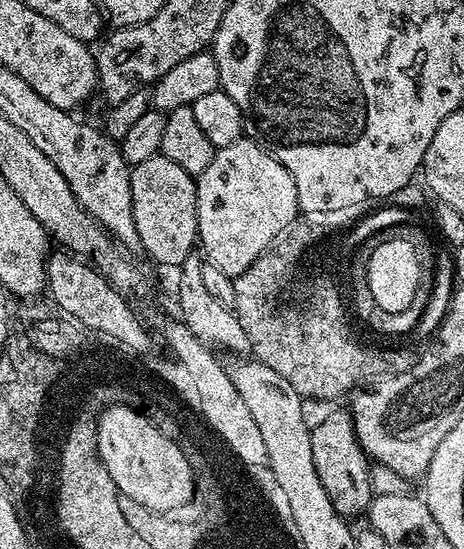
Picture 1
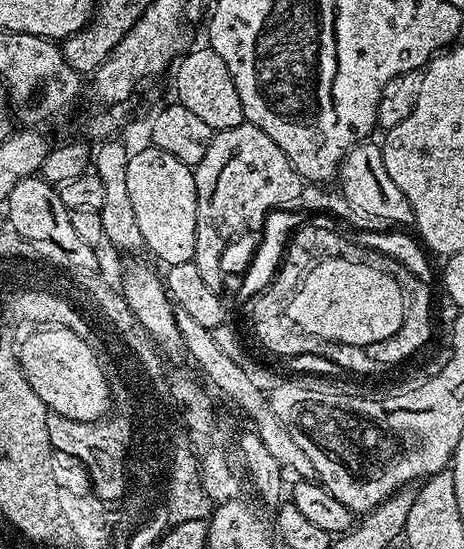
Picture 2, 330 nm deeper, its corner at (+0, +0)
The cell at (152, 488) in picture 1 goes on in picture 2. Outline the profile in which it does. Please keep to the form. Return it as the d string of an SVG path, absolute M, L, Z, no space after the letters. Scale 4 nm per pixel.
M66 328L62 332L45 332L29 340L24 348L24 365L30 386L47 406L49 413L75 420L98 420L110 412L111 390L107 375L99 365L97 349L86 348L86 341L76 339Z

